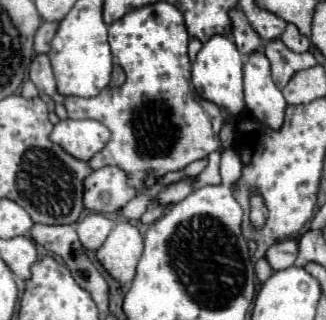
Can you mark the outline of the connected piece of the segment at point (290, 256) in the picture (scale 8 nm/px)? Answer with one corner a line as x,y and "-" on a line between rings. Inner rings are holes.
282,239
280,243
274,243
266,251
264,257
270,263
272,271
280,271
280,269
292,267
296,255
298,255
298,241
296,239

